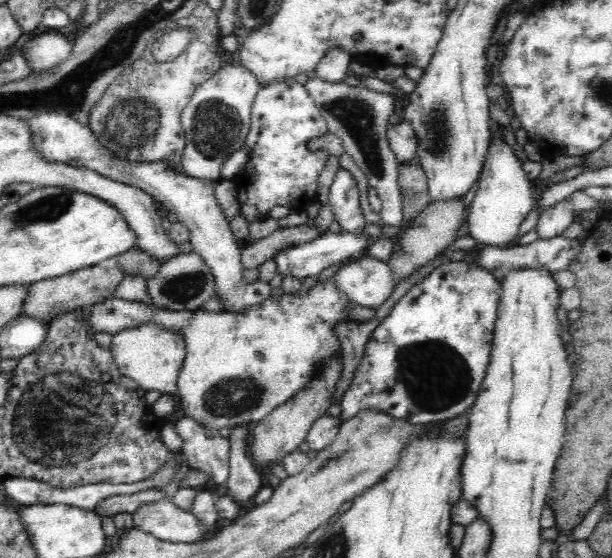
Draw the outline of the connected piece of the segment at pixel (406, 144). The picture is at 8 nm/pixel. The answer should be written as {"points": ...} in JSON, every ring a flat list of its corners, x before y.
{"points":[[401,119,399,123,390,124,387,129,390,147,396,156,398,167,408,162,416,161,417,137,411,123]]}

